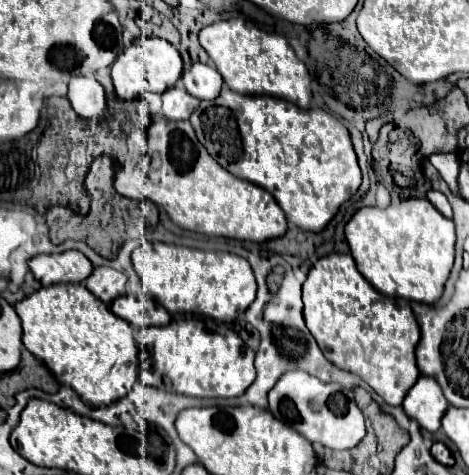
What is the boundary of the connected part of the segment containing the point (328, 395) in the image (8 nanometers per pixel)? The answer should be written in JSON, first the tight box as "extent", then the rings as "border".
{"extent":[268,370,364,450],"border":[[[302,370],[286,372],[268,392],[270,412],[288,422],[306,440],[318,442],[332,450],[354,448],[364,438],[364,416],[354,402],[354,392],[340,384],[326,384]]]}

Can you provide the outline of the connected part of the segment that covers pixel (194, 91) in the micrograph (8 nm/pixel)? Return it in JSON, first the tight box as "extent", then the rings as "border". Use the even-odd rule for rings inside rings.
{"extent":[182,64,222,100],"border":[[[194,64],[188,72],[182,74],[186,90],[200,100],[214,100],[222,88],[222,76],[216,68],[206,64]]]}

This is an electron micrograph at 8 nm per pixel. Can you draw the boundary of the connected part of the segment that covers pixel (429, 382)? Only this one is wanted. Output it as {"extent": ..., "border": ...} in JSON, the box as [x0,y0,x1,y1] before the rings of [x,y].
{"extent":[404,376,448,432],"border":[[[420,376],[414,388],[406,394],[404,412],[426,428],[428,432],[436,432],[440,428],[440,420],[448,410],[448,400],[442,396],[442,388],[438,388],[436,380],[430,376]]]}

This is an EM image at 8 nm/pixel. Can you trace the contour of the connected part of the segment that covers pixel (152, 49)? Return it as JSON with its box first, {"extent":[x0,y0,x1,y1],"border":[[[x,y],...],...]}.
{"extent":[112,38,182,100],"border":[[[138,38],[130,48],[126,48],[112,66],[112,78],[118,98],[132,100],[144,92],[162,94],[166,88],[174,86],[182,74],[180,52],[164,38]]]}

